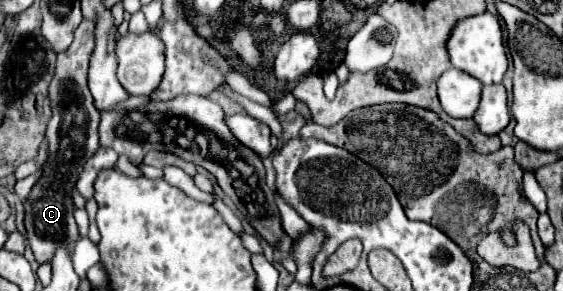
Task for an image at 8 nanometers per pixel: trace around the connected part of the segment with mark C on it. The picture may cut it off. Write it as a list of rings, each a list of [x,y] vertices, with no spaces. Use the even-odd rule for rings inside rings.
[[[83,20],[79,24],[75,40],[67,52],[57,54],[55,76],[49,84],[49,102],[51,102],[51,118],[47,124],[47,142],[49,142],[49,160],[43,166],[43,174],[35,188],[31,190],[31,198],[25,204],[25,228],[29,246],[37,258],[37,262],[49,262],[51,252],[55,252],[55,244],[67,244],[67,248],[75,248],[79,240],[77,224],[73,220],[73,202],[69,190],[73,190],[77,174],[83,170],[85,158],[89,158],[99,148],[99,110],[95,108],[93,96],[87,88],[87,68],[89,56],[95,46],[93,24]]]

